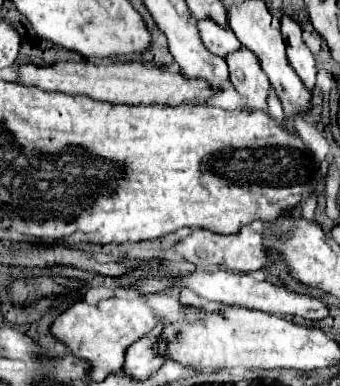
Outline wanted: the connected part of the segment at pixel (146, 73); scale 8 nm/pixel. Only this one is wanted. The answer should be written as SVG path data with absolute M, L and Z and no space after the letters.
M32 63L18 65L18 83L28 87L38 87L42 91L60 91L68 95L88 95L98 101L108 103L130 103L130 105L180 105L190 99L206 99L212 93L210 85L198 79L184 79L180 73L162 73L152 63L112 63L112 65L92 65L92 63L56 63L52 67L38 67Z

